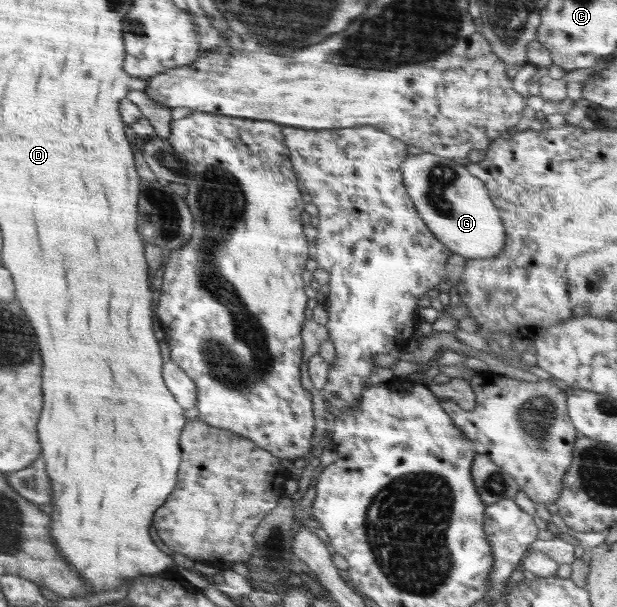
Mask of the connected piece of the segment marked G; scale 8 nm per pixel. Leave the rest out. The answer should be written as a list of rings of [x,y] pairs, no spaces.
[[[432,153],[408,155],[400,165],[402,182],[412,198],[418,214],[453,253],[467,259],[494,259],[504,249],[506,228],[500,219],[500,210],[494,206],[484,182],[470,174],[466,166]]]

